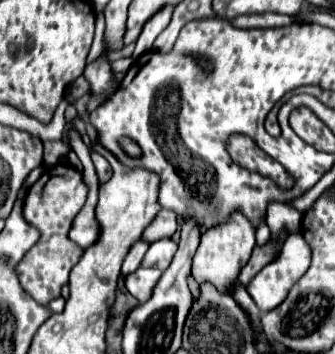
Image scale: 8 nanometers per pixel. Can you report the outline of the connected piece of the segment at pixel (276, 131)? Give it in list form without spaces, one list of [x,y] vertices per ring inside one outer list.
[[[280,101],[278,105],[274,105],[274,109],[272,109],[272,111],[268,113],[268,117],[266,117],[266,131],[268,131],[272,137],[278,137],[278,135],[280,135],[280,125],[278,125],[278,119],[276,119],[280,105],[282,105],[282,101]]]

